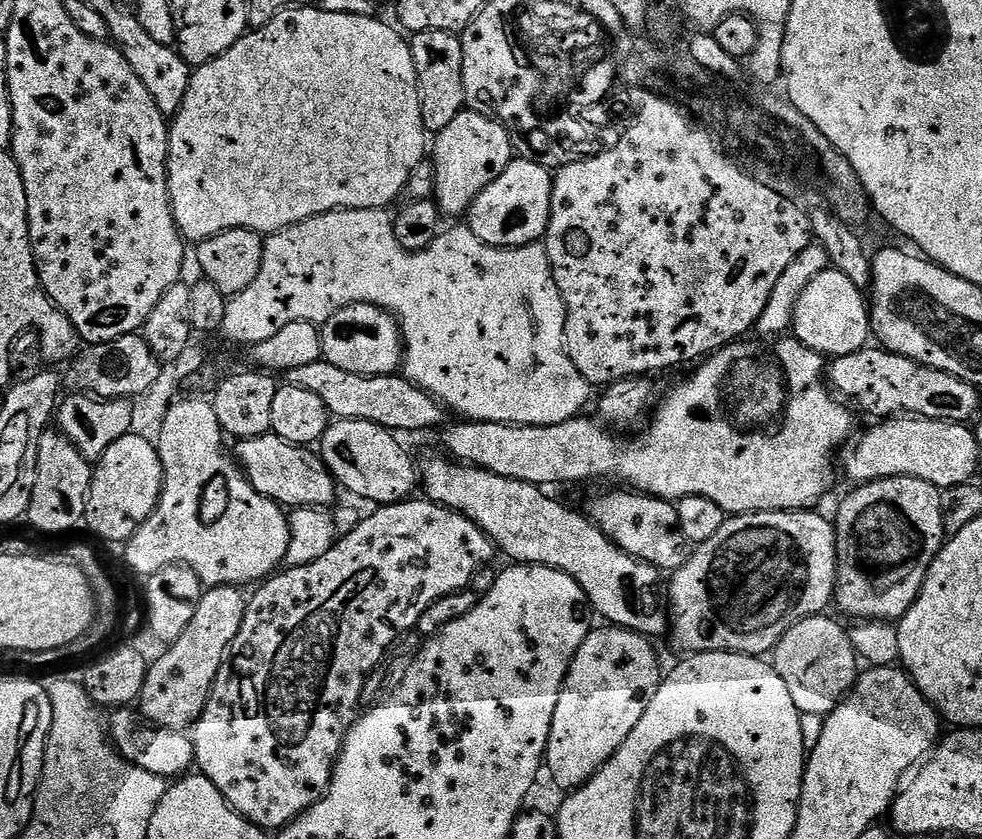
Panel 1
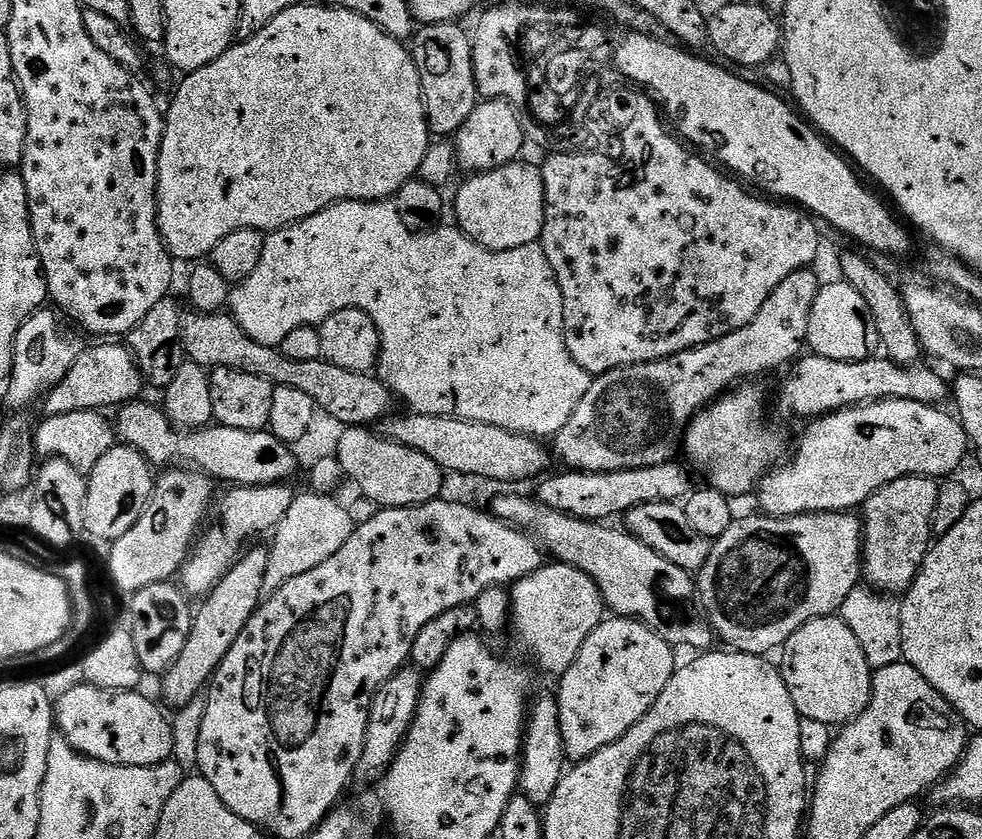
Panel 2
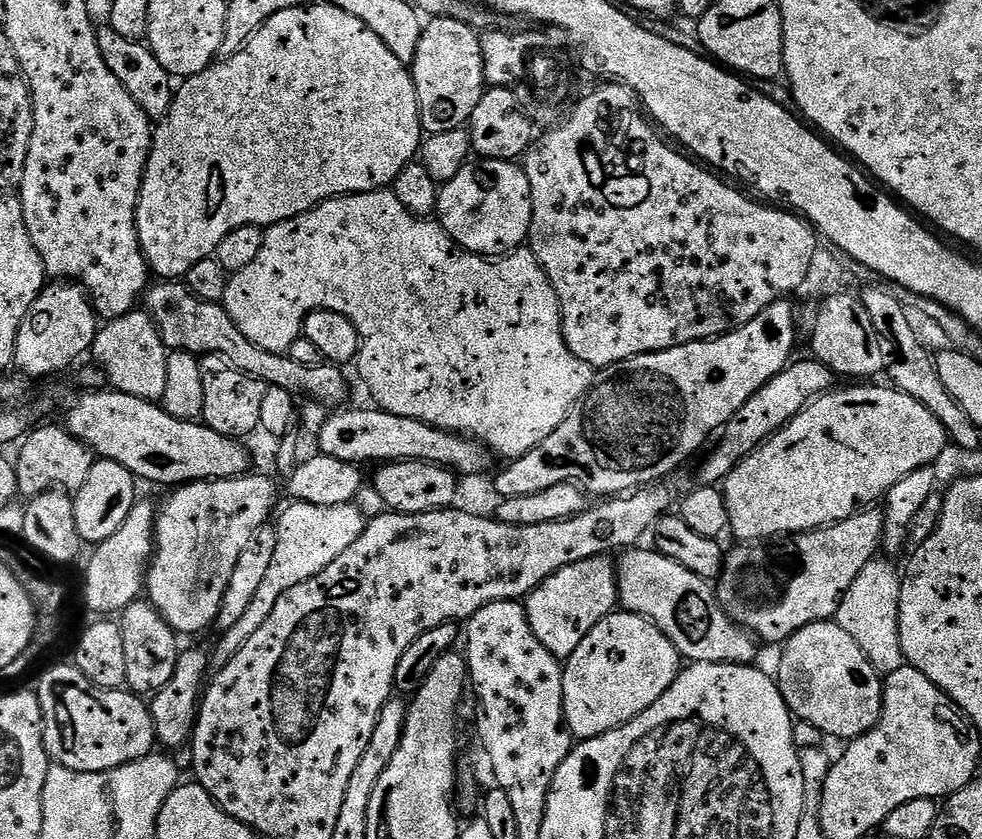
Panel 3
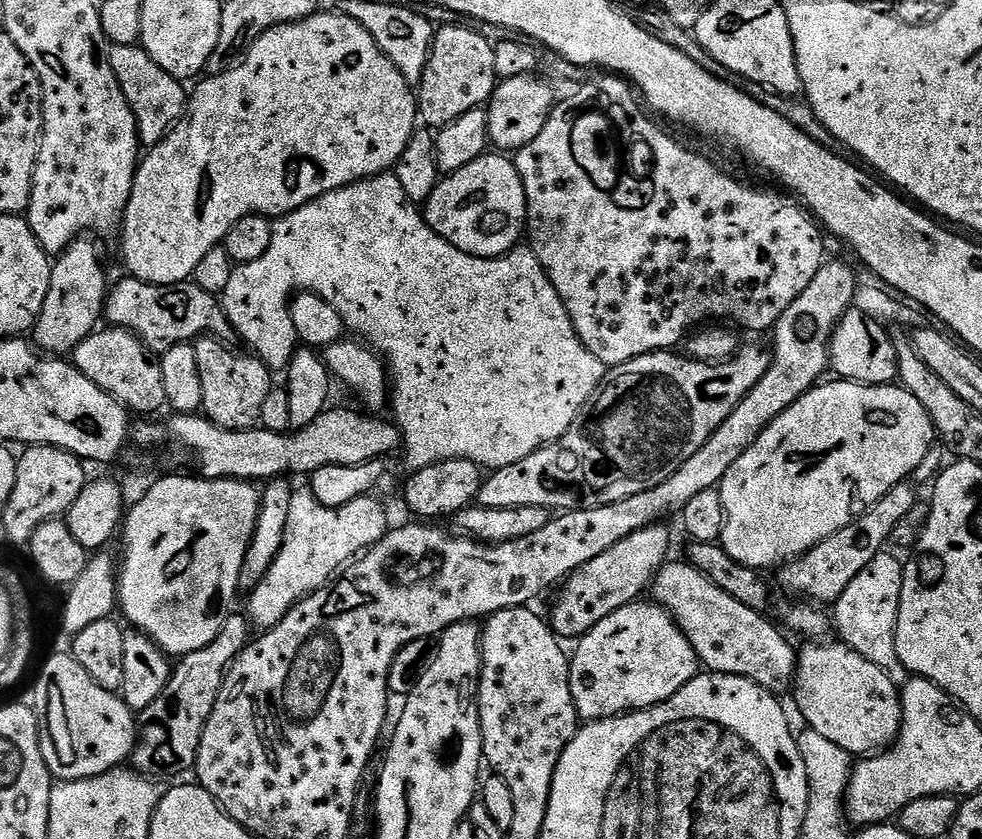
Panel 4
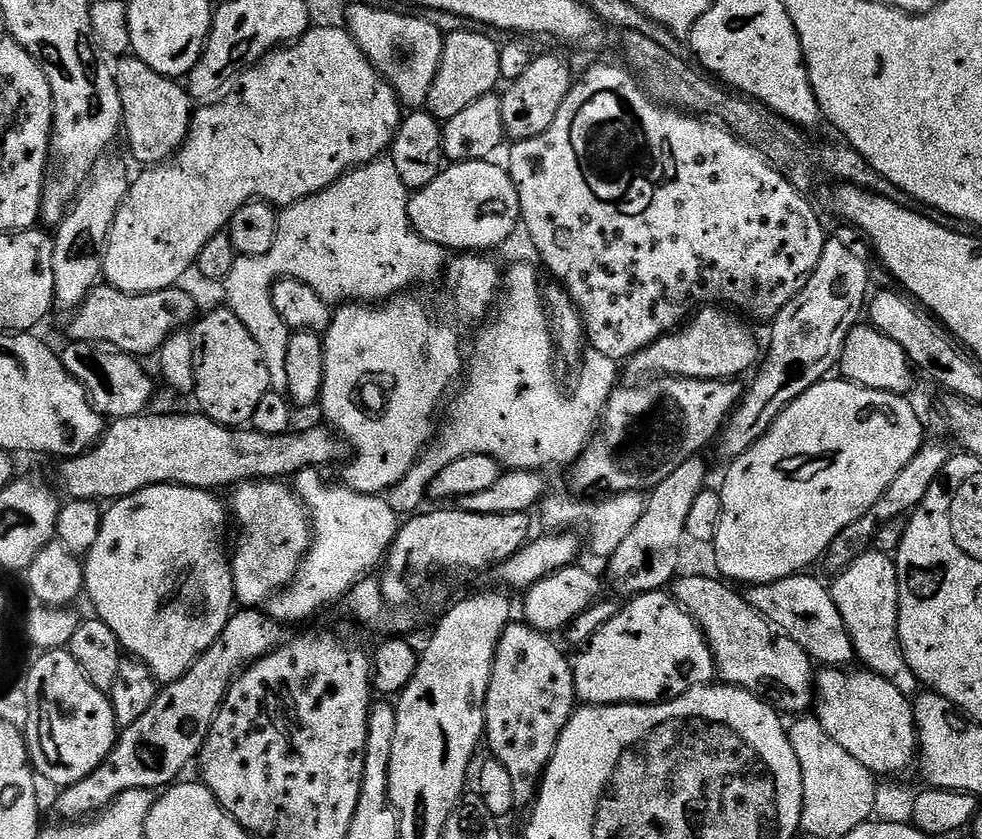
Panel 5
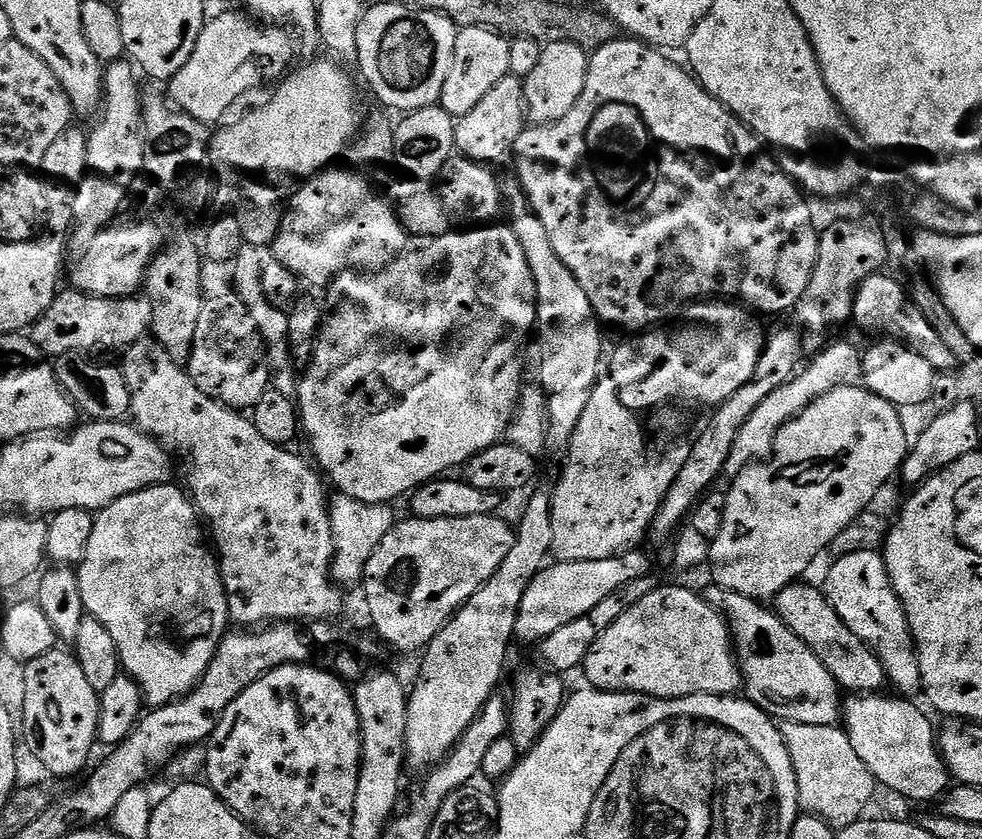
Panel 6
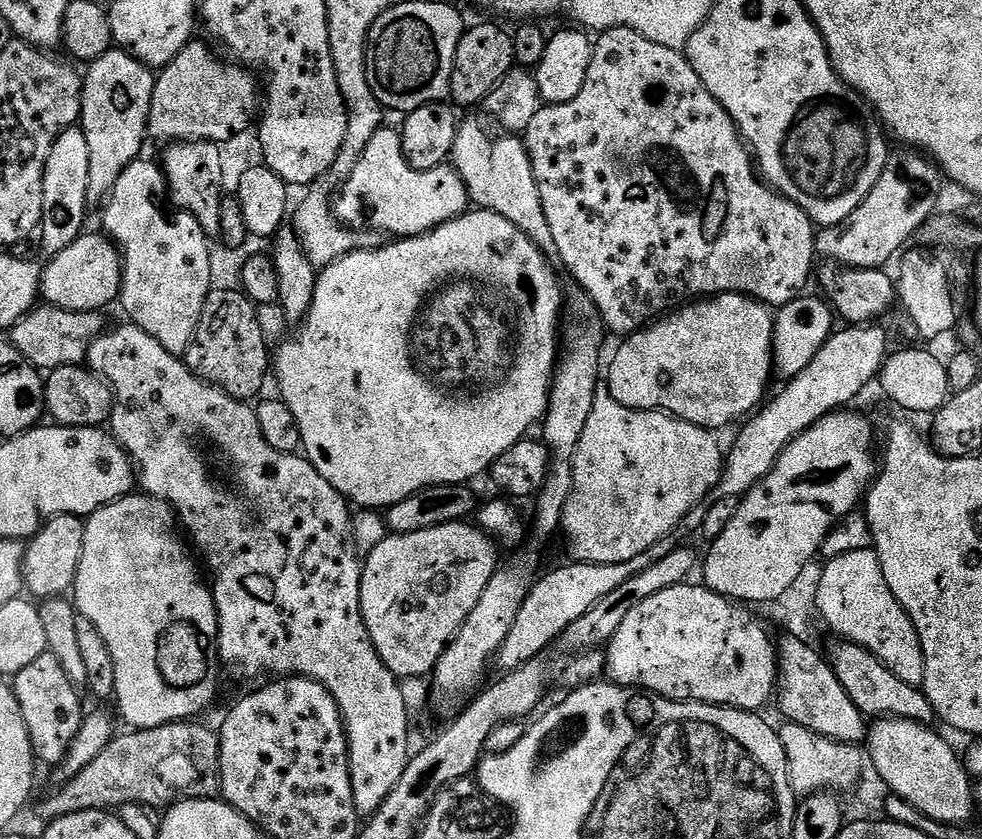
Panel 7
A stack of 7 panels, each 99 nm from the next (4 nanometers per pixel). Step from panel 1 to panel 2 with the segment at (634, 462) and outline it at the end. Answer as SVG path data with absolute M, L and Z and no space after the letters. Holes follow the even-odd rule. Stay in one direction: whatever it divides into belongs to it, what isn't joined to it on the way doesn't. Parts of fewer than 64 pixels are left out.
M741 382L696 413L689 422L682 441L683 455L688 455L689 462L712 479L709 480L711 487L723 496L737 498L751 488L753 491L781 459L784 448L779 434L760 432L767 408L768 396L760 382ZM389 415L383 421L383 435L398 444L405 444L410 450L418 450L418 454L426 454L426 458L433 460L445 473L457 472L460 476L481 476L484 480L497 480L500 484L516 484L519 480L535 481L549 471L550 452L540 445L543 443L539 439L450 416L396 415Z

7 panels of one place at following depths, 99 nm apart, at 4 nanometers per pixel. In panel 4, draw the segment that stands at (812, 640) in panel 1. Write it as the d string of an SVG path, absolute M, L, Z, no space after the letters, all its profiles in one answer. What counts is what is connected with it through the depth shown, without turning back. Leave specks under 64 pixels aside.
M808 642L803 649L799 649L796 657L796 675L794 677L794 693L796 692L796 708L800 711L800 716L805 720L807 727L813 732L822 734L822 738L827 738L829 742L834 742L834 746L842 746L842 750L846 750L848 755L853 758L867 758L873 754L879 754L891 748L896 736L900 733L900 722L904 713L900 708L901 689L884 673L881 668L874 666L874 662L870 662L866 658L862 658L862 654L858 654L854 649L849 648L843 642L835 642L836 644L824 644L828 642Z

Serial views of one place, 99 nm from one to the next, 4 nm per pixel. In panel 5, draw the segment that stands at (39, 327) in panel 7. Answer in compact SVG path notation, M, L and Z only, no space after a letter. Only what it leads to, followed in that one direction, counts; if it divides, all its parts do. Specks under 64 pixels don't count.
M101 282L90 290L88 297L86 297L86 299L80 303L80 307L71 313L72 321L70 321L68 324L68 332L72 336L69 337L76 342L94 344L97 346L111 346L115 348L117 352L126 352L129 356L135 356L137 358L145 358L144 356L150 355L151 352L152 355L159 353L160 347L168 341L169 336L171 336L173 332L179 332L187 329L189 325L191 325L193 321L197 319L198 311L196 312L196 300L191 296L190 293L183 292L182 289L183 287L177 286L175 288L167 288L166 290L158 290L157 292L123 292L117 288L113 288L112 285L107 282Z

